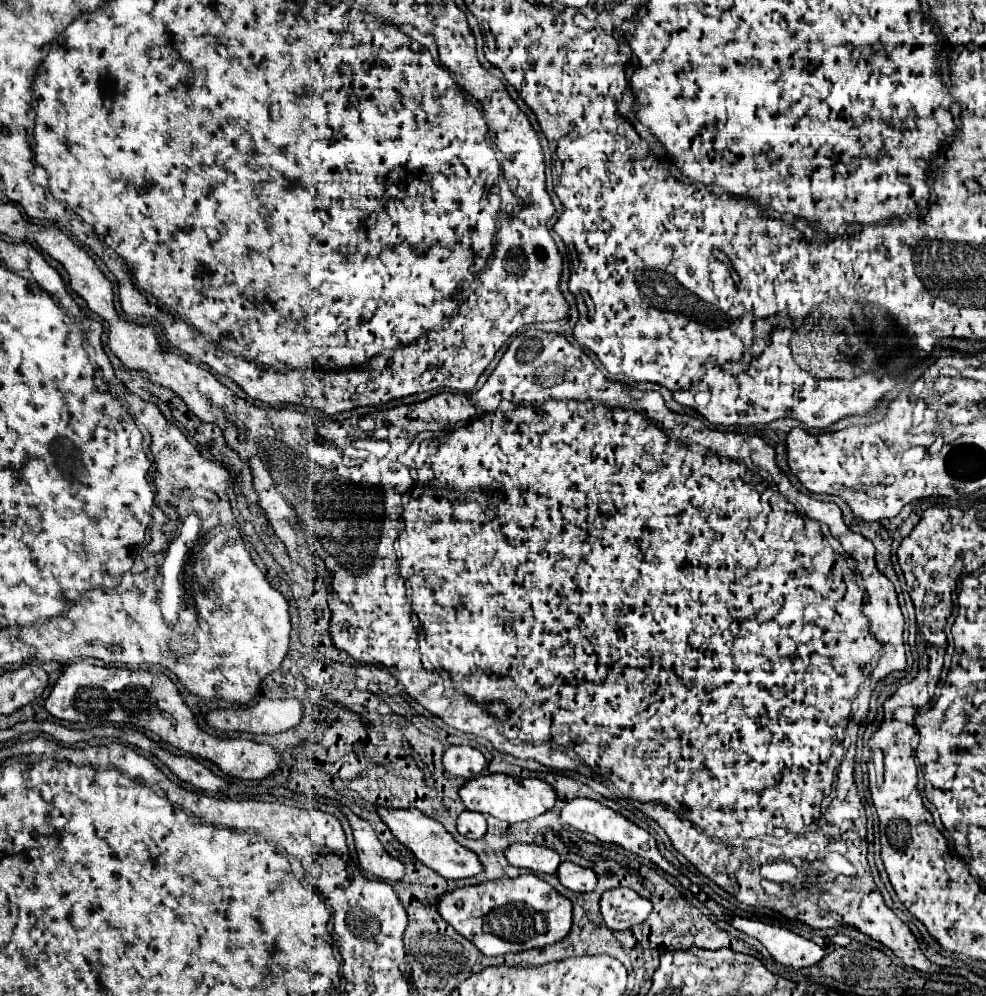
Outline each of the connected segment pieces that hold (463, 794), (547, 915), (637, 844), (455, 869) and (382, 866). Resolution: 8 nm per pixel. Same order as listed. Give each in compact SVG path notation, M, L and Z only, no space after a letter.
M496 773L496 775L480 775L474 777L472 781L466 781L460 787L460 799L468 811L492 815L508 823L520 823L550 811L556 803L556 793L548 783L540 779L518 779L518 777Z
M526 873L516 879L502 877L502 879L494 879L494 881L484 881L480 885L468 885L468 887L460 887L450 893L444 893L438 899L438 913L462 937L466 937L468 941L474 941L474 945L486 957L496 957L496 955L518 953L518 951L552 945L552 943L564 939L572 927L572 903L566 897L562 897L560 893L556 893L546 881L542 881L534 873Z
M572 799L572 801L568 801L566 807L560 811L560 819L562 819L566 825L570 825L570 827L574 827L574 829L578 829L578 831L590 833L590 835L594 835L596 839L600 839L600 841L604 841L604 843L616 843L616 845L624 847L626 851L636 853L636 855L640 855L640 857L656 863L662 871L674 875L678 881L684 881L684 879L686 879L684 875L680 875L680 871L678 871L674 865L670 865L670 863L660 855L660 851L658 851L658 847L656 847L656 841L654 841L654 837L652 837L648 831L640 829L638 825L634 825L632 821L628 821L628 819L622 817L620 813L612 811L610 807L606 807L606 805L598 803L598 801Z
M376 807L376 811L378 811L380 819L386 823L386 827L392 831L392 835L404 847L408 847L416 855L418 861L422 861L426 867L434 869L442 877L462 879L462 877L474 877L482 871L478 857L470 849L456 843L454 837L438 821L426 817L422 811L418 811L418 809L386 809L386 807Z
M346 809L344 813L346 813L346 819L354 833L354 843L356 843L356 853L358 853L360 865L376 877L384 877L388 881L398 881L404 875L404 865L388 855L388 851L382 847L382 843L378 841L376 833L368 821L360 819L350 809Z

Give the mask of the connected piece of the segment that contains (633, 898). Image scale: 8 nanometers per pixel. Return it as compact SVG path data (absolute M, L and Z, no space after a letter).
M626 887L608 889L600 899L600 913L612 931L624 931L642 923L650 911L652 903Z

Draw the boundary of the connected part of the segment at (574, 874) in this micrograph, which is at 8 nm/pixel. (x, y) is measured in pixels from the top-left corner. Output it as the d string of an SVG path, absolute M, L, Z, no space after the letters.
M562 861L556 875L566 889L578 891L578 893L590 893L598 881L596 873L592 869L580 867L580 865L570 863L570 861Z

